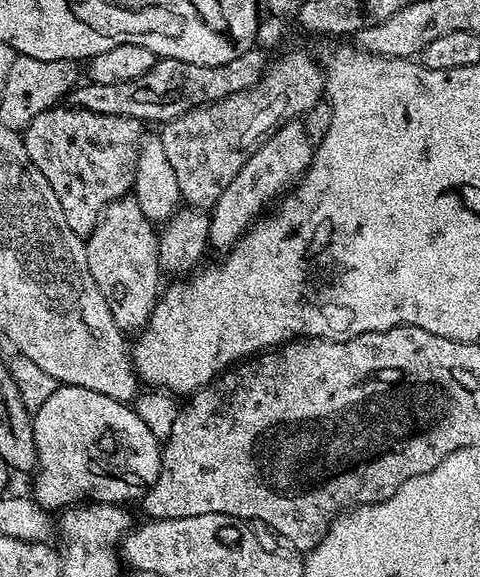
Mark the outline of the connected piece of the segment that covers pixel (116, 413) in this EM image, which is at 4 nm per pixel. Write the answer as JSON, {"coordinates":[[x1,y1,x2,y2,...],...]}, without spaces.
{"coordinates":[[63,384,32,419,38,455,32,496,41,508,65,510,83,502,119,506,125,505,125,500,138,502,160,474,160,442,129,403]]}

